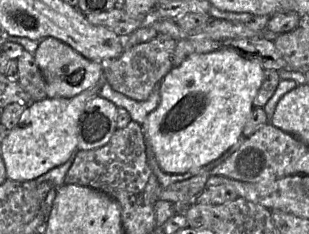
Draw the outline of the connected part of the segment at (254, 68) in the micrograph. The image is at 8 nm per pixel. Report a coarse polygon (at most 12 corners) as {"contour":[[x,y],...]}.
{"contour":[[222,47],[161,82],[147,137],[184,174],[240,144],[263,82]]}

